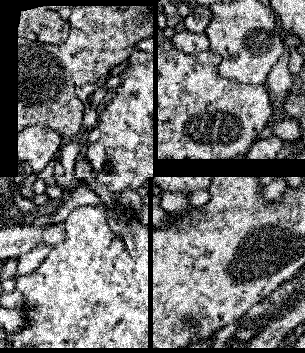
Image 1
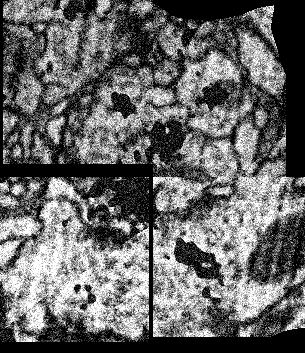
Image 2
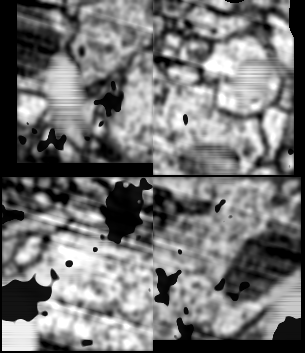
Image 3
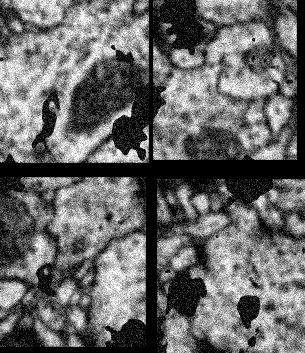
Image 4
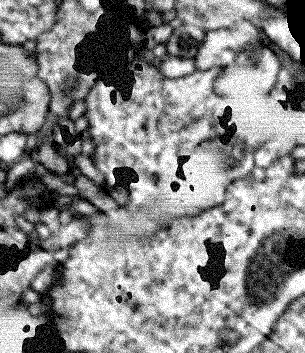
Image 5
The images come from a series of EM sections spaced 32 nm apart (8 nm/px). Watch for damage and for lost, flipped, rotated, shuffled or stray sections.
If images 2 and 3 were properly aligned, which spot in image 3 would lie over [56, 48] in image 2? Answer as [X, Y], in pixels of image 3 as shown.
[88, 32]

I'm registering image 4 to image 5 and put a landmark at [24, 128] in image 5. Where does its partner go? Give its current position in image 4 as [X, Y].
[27, 276]

